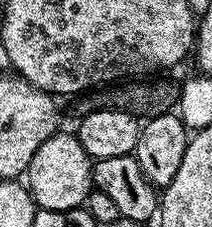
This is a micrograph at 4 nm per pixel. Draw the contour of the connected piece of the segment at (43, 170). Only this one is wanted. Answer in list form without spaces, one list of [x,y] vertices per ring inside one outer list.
[[[56,132],[37,152],[33,152],[33,160],[27,166],[25,185],[31,191],[31,199],[41,210],[78,210],[86,203],[93,189],[93,159],[81,148],[78,137],[74,133]]]

